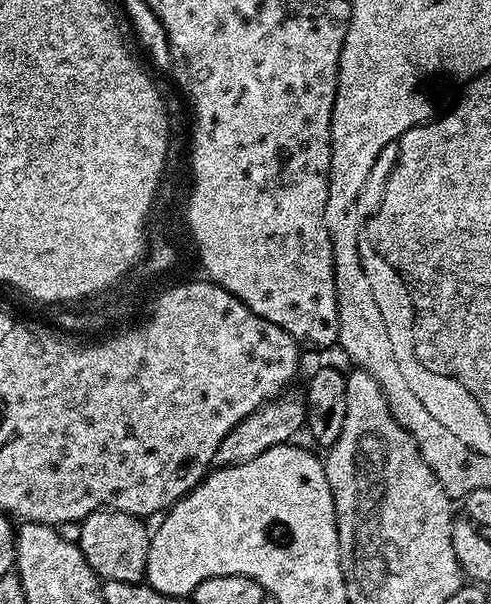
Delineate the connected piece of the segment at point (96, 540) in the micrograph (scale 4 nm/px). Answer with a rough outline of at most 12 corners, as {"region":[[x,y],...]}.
{"region":[[109,509],[76,542],[100,580],[143,582],[152,531]]}

